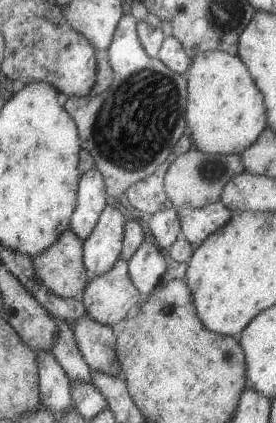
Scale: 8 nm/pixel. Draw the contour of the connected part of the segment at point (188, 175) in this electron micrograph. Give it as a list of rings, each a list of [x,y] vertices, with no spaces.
[[[192,146],[169,163],[164,174],[164,191],[173,207],[186,206],[198,209],[219,201],[225,183],[243,170],[239,155],[207,154]]]

